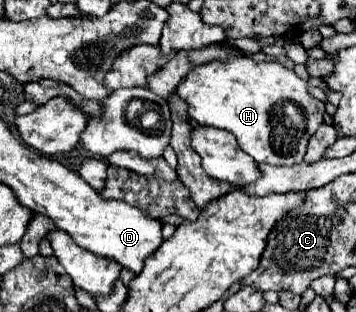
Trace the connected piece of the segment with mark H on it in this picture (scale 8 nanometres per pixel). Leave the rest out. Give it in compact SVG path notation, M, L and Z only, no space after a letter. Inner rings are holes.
M249 56L231 60L213 60L187 74L177 86L181 98L189 104L189 116L201 126L213 126L235 134L239 146L257 162L275 166L293 166L303 162L309 138L323 124L325 104L309 94L309 82L279 62L253 62ZM285 102L301 106L307 126L301 136L293 136L281 106Z

